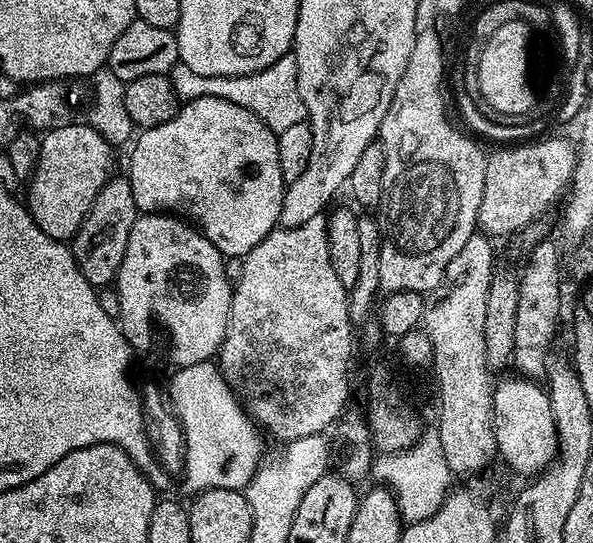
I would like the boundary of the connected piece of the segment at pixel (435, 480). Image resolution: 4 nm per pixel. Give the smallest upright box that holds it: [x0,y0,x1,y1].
[371,435,451,523]

